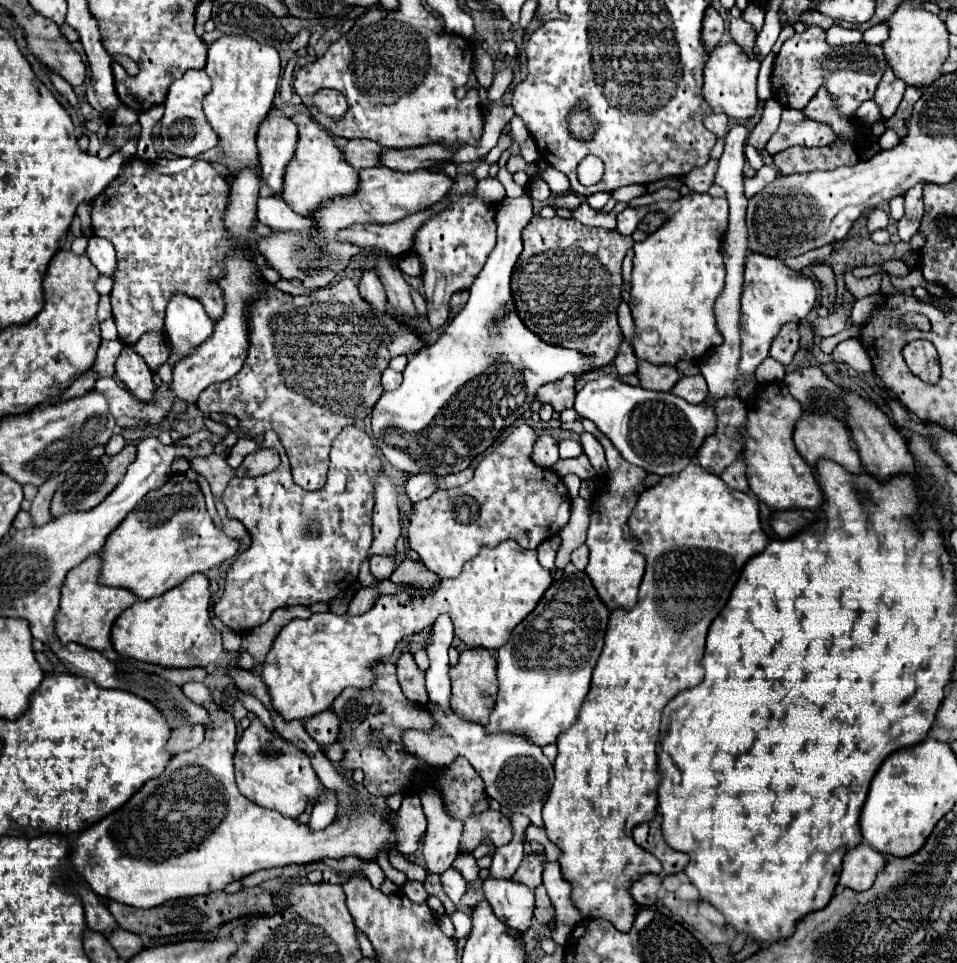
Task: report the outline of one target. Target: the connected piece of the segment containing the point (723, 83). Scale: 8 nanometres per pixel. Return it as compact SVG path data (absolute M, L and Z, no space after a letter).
M718 44L706 58L704 64L704 86L702 98L708 102L712 112L722 112L734 120L748 120L754 116L758 106L756 96L756 78L758 78L760 60L750 58L738 44Z

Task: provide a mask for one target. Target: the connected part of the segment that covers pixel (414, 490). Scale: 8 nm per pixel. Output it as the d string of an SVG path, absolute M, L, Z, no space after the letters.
M414 474L406 484L406 494L410 496L412 502L420 502L432 496L436 490L438 490L438 480L436 476L430 474Z

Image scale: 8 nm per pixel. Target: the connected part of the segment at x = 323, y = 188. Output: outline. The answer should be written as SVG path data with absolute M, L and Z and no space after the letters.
M298 112L292 116L292 122L298 126L298 144L296 144L296 156L292 164L288 164L288 174L284 176L284 202L296 212L296 214L314 214L320 210L326 202L336 198L350 198L358 192L360 176L358 172L346 164L342 150L336 146L334 136L316 122L316 118L308 112Z

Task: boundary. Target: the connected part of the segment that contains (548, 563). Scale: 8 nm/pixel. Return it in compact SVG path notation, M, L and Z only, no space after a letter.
M546 540L544 544L540 544L540 548L538 548L538 560L540 560L540 564L542 564L546 570L554 570L556 552L552 550L552 546L550 546L548 540Z

